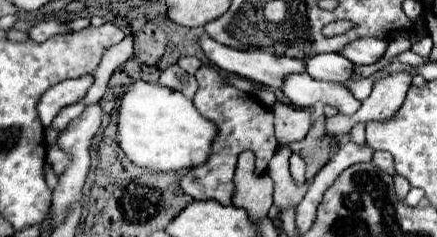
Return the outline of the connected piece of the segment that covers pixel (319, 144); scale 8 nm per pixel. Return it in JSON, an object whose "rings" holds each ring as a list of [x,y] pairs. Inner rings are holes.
{"rings":[[[324,116],[316,118],[304,140],[290,144],[290,150],[300,154],[306,160],[306,180],[312,180],[318,174],[318,170],[336,152],[336,148],[332,146],[332,140],[326,136],[324,120],[326,120]]]}

